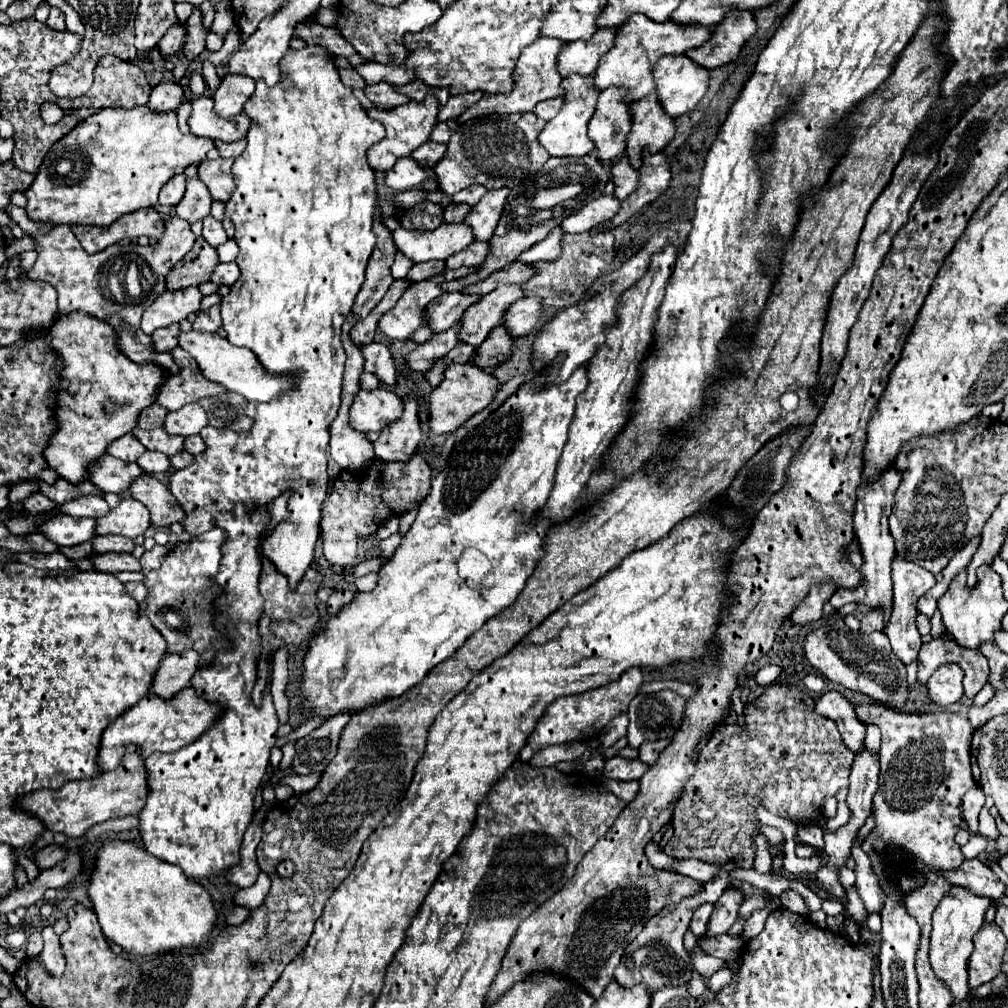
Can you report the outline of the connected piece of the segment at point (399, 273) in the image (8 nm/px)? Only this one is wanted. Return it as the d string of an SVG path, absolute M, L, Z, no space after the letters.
M401 252L395 256L395 262L393 262L393 266L391 266L391 274L393 274L393 278L395 280L399 280L399 278L403 278L407 272L409 272L409 268L413 266L413 262L407 258L407 256L403 256Z

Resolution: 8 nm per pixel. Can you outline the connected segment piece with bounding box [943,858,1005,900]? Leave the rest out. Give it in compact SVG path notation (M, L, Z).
M965 860L959 868L943 872L943 878L953 886L965 886L977 896L999 900L1005 896L1005 884L981 860Z

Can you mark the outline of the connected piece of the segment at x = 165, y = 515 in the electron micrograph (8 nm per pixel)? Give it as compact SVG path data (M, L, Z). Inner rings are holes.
M149 474L137 476L137 480L133 480L133 484L129 486L129 492L135 500L147 506L147 510L151 512L151 524L157 528L175 524L183 516L173 496L169 496L169 488L155 476Z

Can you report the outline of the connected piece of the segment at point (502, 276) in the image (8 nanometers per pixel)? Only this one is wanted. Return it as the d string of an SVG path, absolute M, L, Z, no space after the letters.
M513 262L513 264L507 264L505 268L493 272L485 280L463 288L463 294L479 294L479 296L483 296L483 294L489 294L491 290L495 290L499 284L525 284L533 274L535 274L535 268L531 264Z

